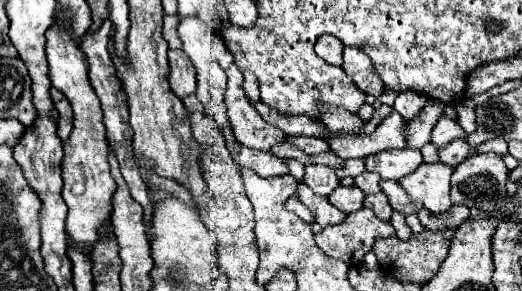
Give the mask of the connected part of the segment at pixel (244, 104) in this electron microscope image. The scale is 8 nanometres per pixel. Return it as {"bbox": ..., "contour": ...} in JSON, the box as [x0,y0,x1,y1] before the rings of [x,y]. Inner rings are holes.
{"bbox":[226,65,286,151],"contour":[[[234,65],[228,67],[226,75],[228,75],[226,107],[228,107],[230,125],[238,143],[250,149],[258,149],[258,151],[270,151],[274,145],[282,143],[286,135],[278,127],[262,121],[256,109],[248,103],[248,97],[242,91],[244,77],[238,71],[238,67]]]}

